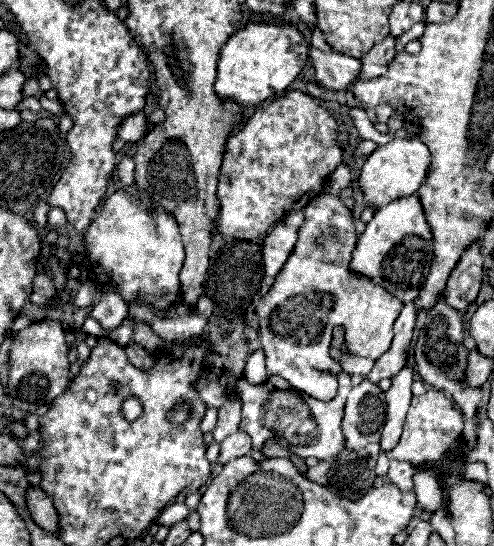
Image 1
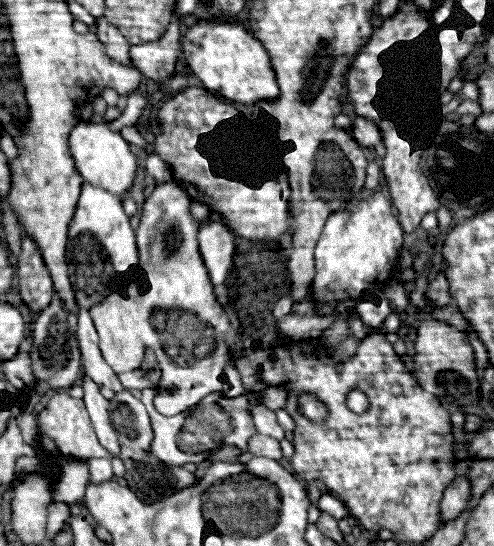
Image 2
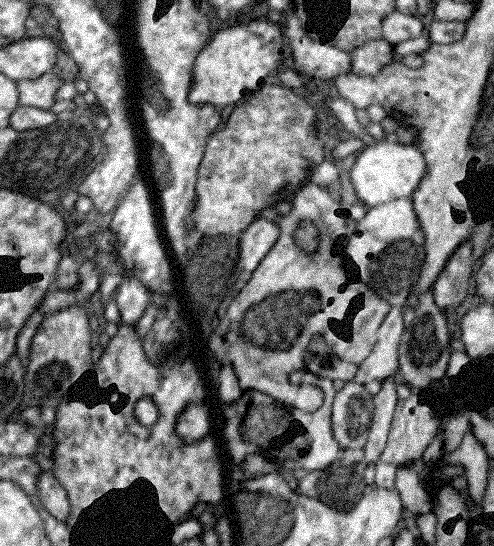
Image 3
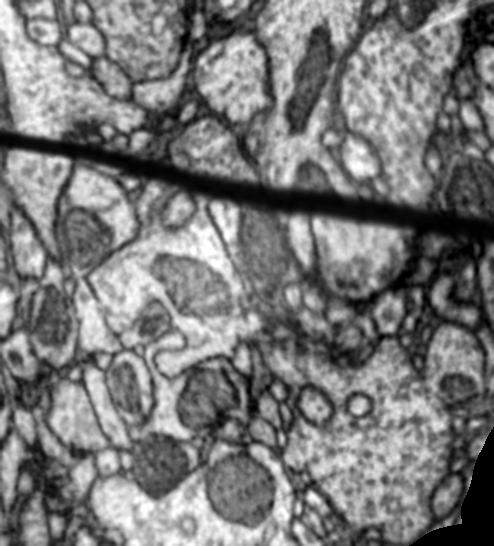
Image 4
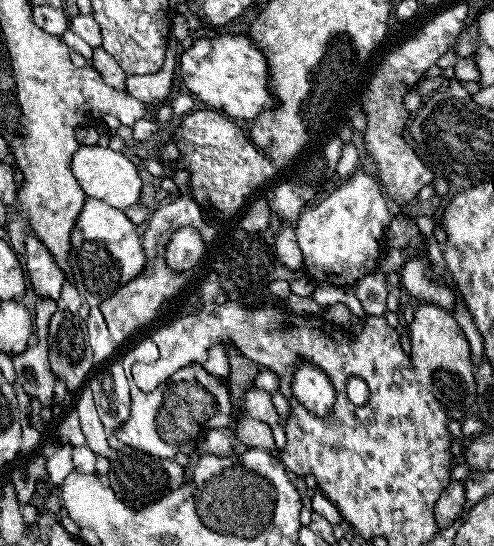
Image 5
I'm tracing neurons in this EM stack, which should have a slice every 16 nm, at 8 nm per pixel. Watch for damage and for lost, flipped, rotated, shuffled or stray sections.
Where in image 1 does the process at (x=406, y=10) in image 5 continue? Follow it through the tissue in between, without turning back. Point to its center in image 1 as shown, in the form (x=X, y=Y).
(x=111, y=0)

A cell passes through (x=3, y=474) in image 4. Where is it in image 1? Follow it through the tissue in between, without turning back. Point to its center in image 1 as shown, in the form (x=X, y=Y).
(x=489, y=450)

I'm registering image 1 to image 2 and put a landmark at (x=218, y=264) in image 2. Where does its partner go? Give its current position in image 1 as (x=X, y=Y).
(x=272, y=260)

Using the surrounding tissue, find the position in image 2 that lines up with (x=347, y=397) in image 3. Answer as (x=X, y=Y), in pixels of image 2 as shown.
(x=131, y=403)

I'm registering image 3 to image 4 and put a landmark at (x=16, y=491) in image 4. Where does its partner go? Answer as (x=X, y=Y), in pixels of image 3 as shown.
(x=467, y=490)

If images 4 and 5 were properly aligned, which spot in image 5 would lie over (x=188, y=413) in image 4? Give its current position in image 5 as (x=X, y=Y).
(x=166, y=429)

